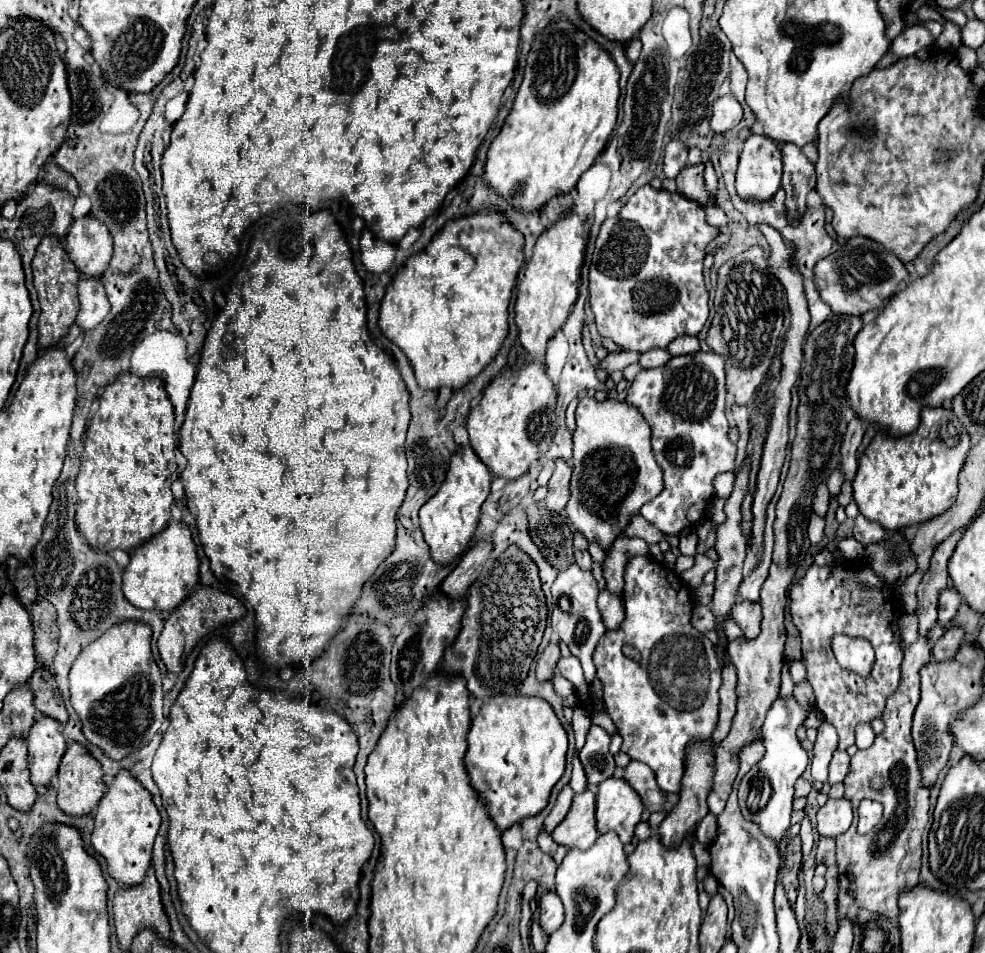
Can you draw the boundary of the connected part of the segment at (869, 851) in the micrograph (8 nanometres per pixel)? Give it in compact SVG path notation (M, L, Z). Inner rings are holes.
M968 526L960 528L960 532L954 532L936 548L932 554L932 568L924 574L924 580L920 582L918 592L918 638L914 644L904 646L904 662L902 662L902 680L898 690L890 696L886 702L886 708L882 712L884 730L876 734L874 744L868 750L858 750L850 760L850 772L844 778L846 798L854 804L854 822L848 832L836 836L836 864L838 864L838 916L844 920L848 918L852 924L858 920L860 910L874 912L876 916L896 922L898 920L898 892L908 890L916 886L918 874L920 874L920 858L922 858L922 844L912 834L916 834L916 794L920 790L920 774L916 764L916 750L910 736L912 726L912 714L916 710L916 704L920 700L920 668L930 662L930 646L928 646L928 632L936 624L936 608L938 608L938 596L948 586L948 572L946 564L960 542L964 530ZM872 778L882 778L882 788L872 788ZM860 800L876 800L884 806L884 816L878 826L874 826L868 834L856 832L856 808Z

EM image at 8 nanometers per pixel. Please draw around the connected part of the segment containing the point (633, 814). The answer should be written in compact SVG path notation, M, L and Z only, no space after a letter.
M608 778L596 794L596 828L598 834L614 830L622 844L630 844L634 828L642 816L640 796L620 778Z

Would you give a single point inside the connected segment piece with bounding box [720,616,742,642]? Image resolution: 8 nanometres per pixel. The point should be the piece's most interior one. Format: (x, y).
(732, 631)

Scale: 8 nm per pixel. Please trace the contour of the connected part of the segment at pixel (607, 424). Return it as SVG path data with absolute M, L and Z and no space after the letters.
M582 398L576 408L572 464L574 464L574 474L570 482L572 494L566 504L568 522L576 532L582 532L588 542L596 542L604 552L608 552L614 540L630 524L630 518L638 514L638 510L648 500L654 500L662 492L662 472L650 448L650 426L646 424L638 408L628 406L626 402L616 400L596 402L594 398Z

